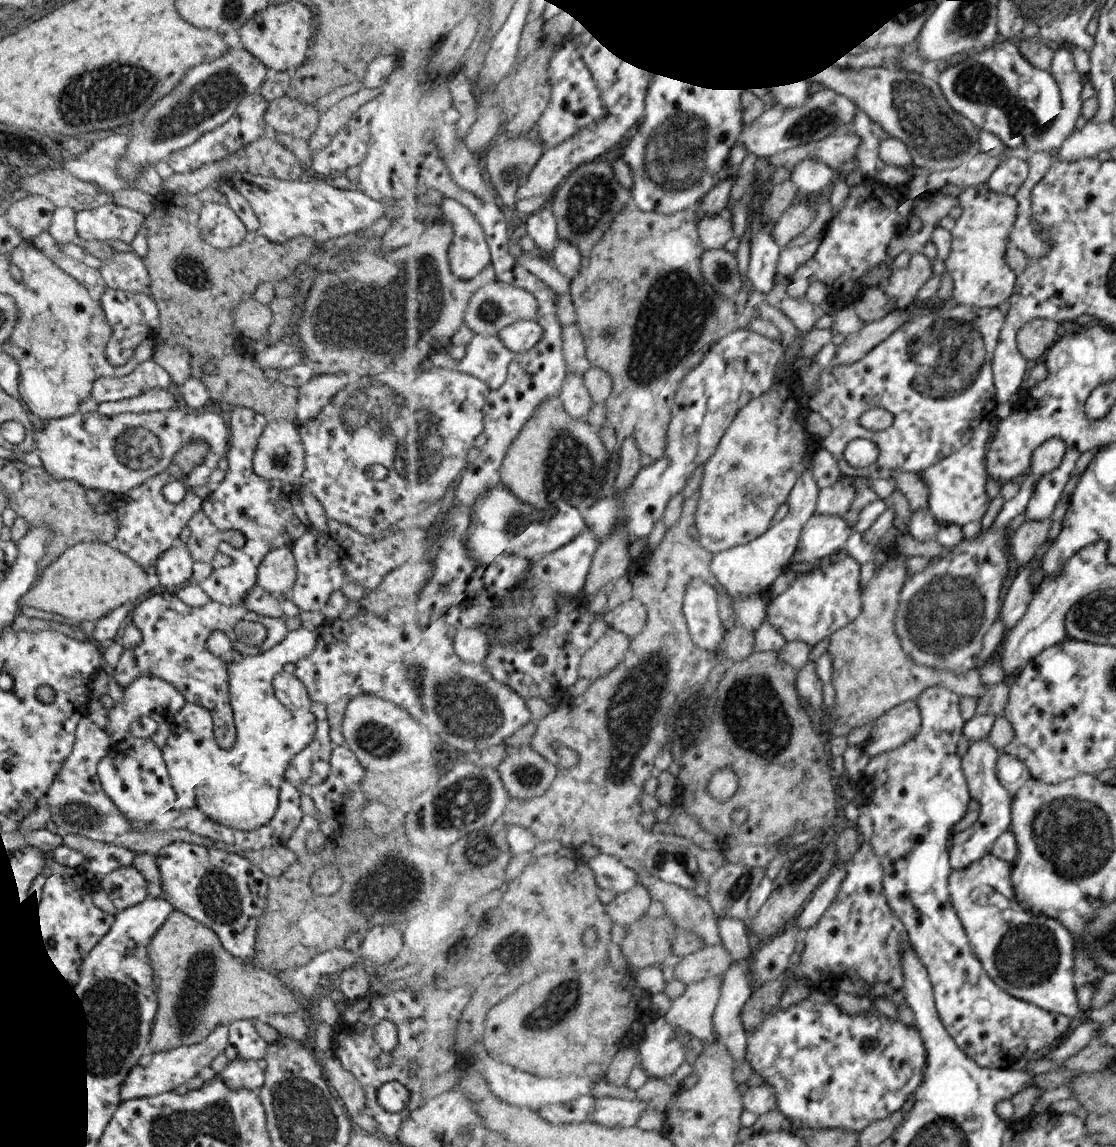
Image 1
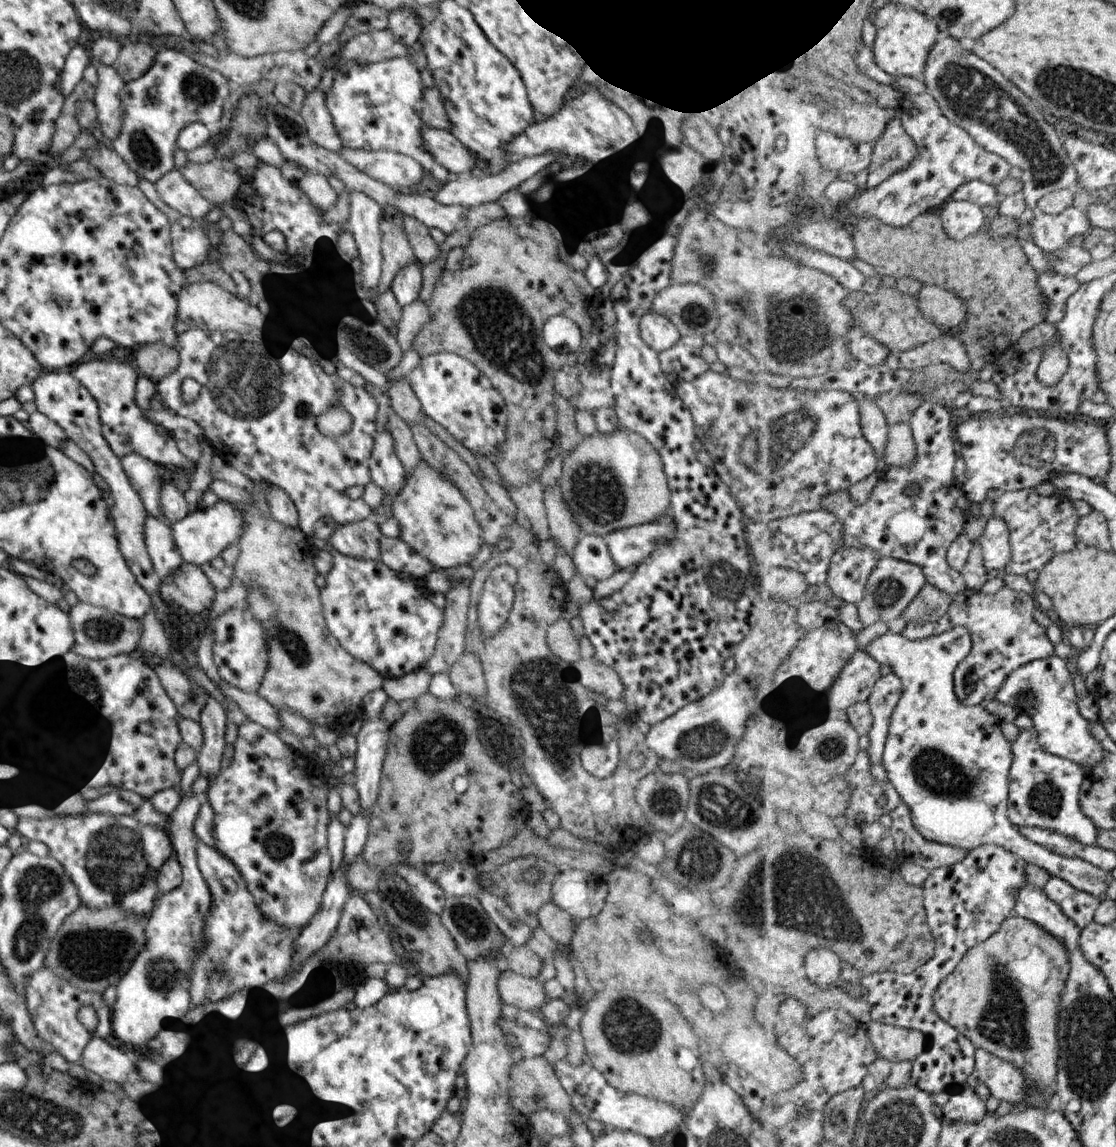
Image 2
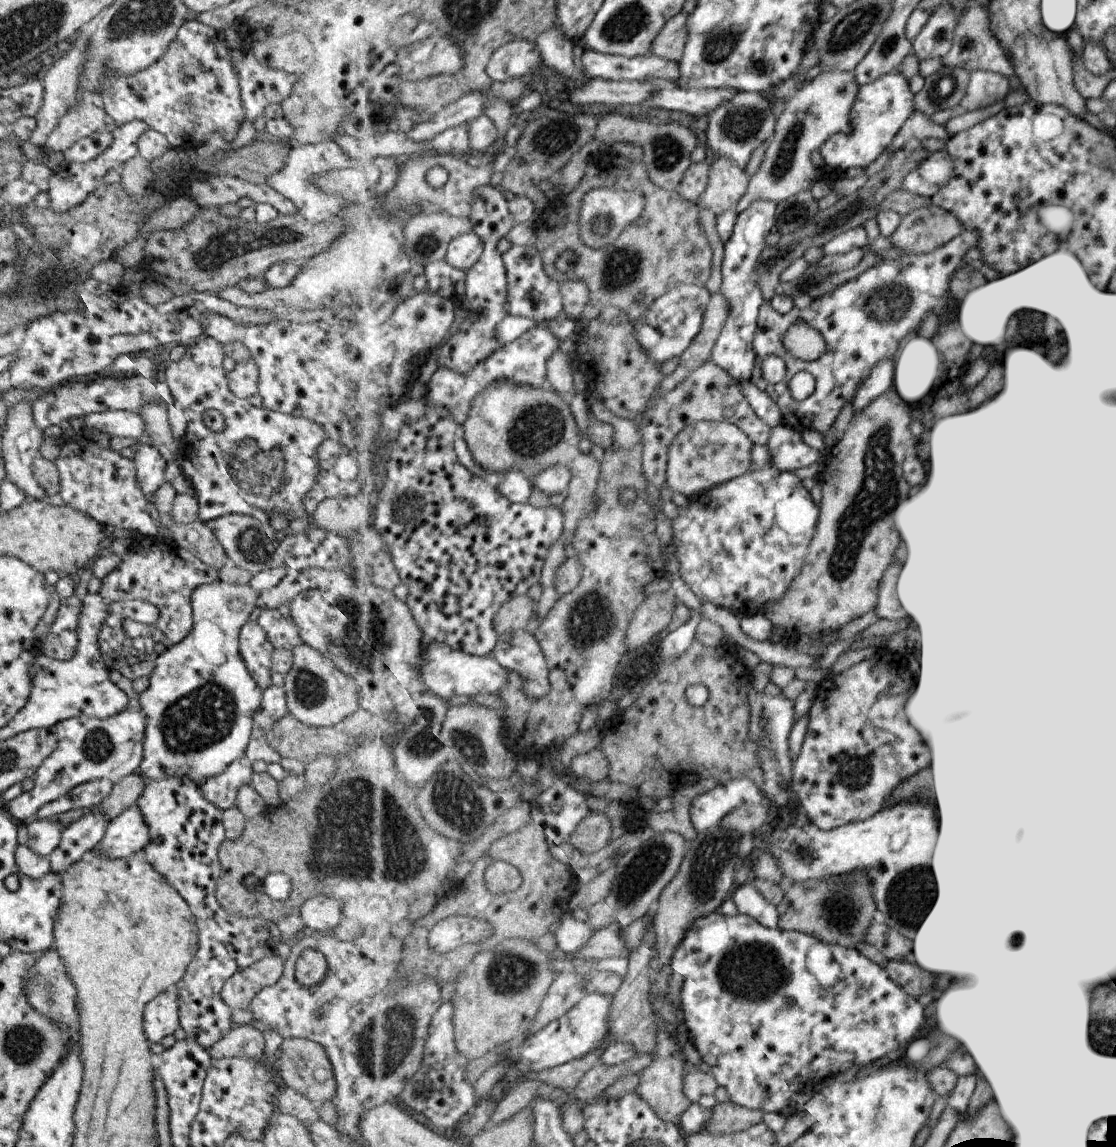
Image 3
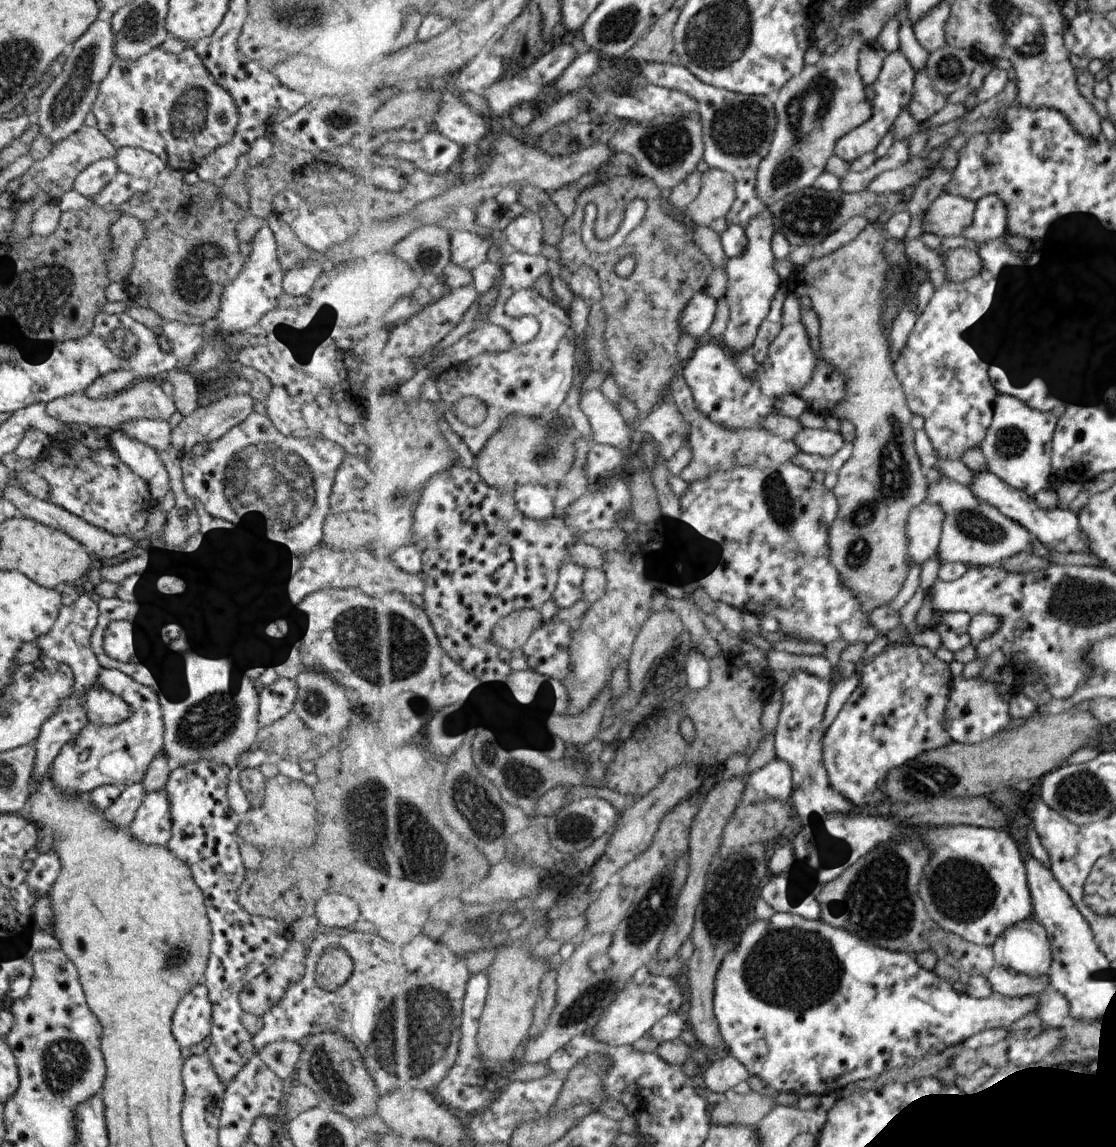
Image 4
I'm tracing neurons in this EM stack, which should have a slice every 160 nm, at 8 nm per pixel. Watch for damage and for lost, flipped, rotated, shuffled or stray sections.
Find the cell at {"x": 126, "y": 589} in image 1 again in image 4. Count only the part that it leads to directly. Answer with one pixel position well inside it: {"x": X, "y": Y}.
{"x": 48, "y": 557}

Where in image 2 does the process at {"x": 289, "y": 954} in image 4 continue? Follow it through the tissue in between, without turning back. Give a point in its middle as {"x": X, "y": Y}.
{"x": 895, "y": 1044}

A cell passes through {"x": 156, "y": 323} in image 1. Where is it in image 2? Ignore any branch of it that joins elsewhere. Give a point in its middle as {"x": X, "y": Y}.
{"x": 1056, "y": 290}

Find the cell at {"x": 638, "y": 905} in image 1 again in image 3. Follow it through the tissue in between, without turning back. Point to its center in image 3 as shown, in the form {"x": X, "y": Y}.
{"x": 593, "y": 834}

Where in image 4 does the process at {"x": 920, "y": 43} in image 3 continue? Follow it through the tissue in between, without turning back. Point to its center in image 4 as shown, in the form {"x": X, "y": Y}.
{"x": 927, "y": 0}

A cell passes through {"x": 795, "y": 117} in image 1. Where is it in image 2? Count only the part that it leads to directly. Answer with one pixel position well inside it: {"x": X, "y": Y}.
{"x": 444, "y": 150}

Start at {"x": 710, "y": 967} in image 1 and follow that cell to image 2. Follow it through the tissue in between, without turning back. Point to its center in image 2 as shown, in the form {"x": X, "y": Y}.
{"x": 526, "y": 994}

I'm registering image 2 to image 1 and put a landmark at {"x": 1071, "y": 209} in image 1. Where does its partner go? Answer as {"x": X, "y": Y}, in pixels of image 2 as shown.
{"x": 119, "y": 231}

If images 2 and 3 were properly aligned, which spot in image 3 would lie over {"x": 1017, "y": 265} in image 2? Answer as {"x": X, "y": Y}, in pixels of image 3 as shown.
{"x": 109, "y": 197}

